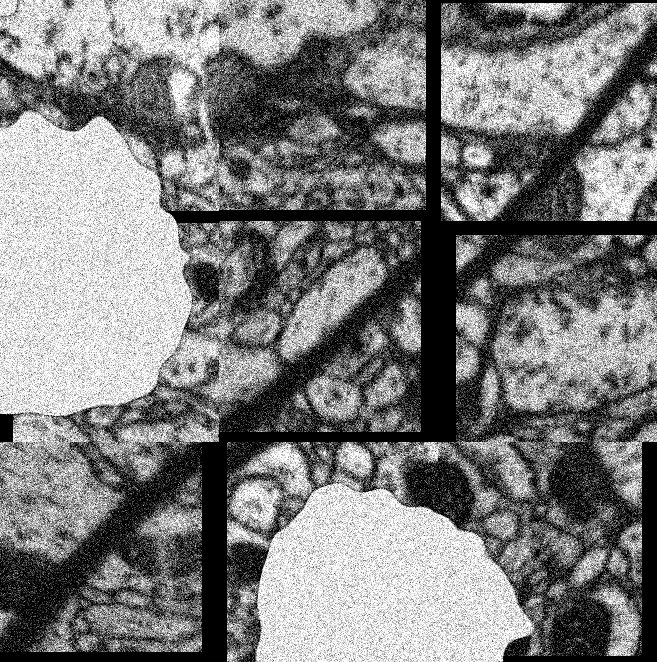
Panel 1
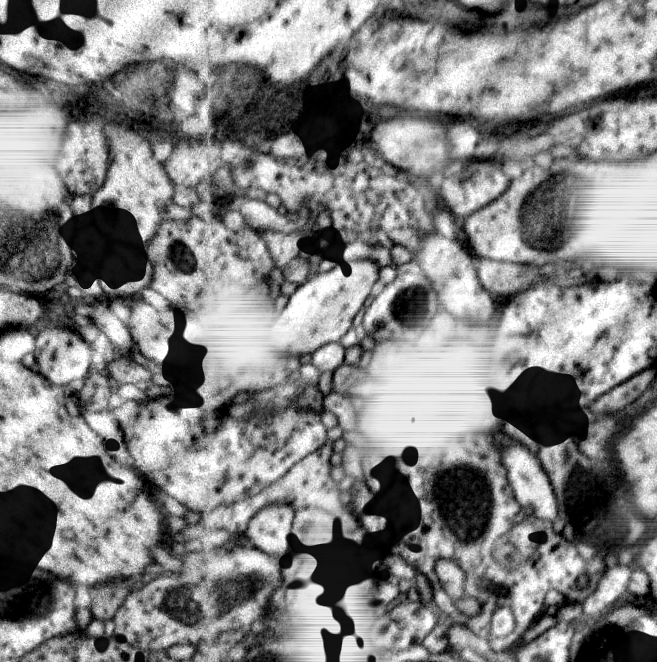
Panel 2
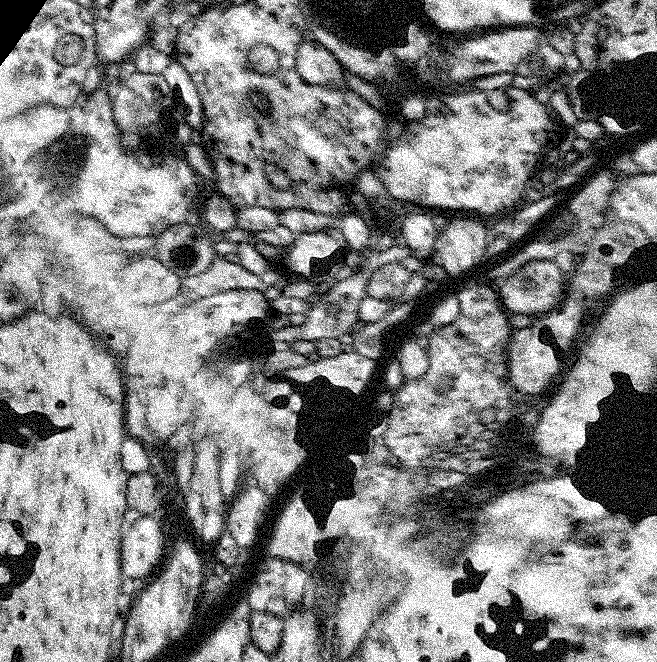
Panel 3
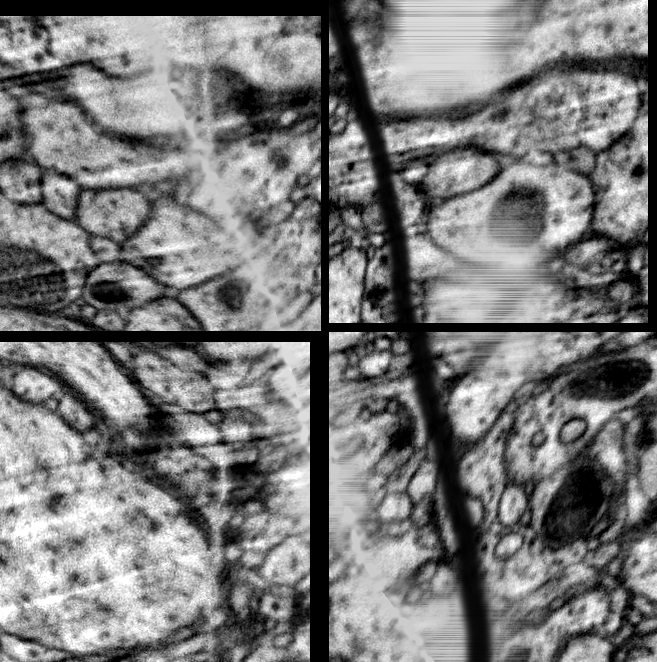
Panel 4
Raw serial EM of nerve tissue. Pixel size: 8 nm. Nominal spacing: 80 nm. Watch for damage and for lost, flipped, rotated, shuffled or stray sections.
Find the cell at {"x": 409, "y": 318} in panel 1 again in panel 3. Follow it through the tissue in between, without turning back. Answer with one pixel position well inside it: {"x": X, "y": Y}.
{"x": 420, "y": 232}

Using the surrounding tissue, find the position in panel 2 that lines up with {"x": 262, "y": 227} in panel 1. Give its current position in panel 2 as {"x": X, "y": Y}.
{"x": 265, "y": 221}

